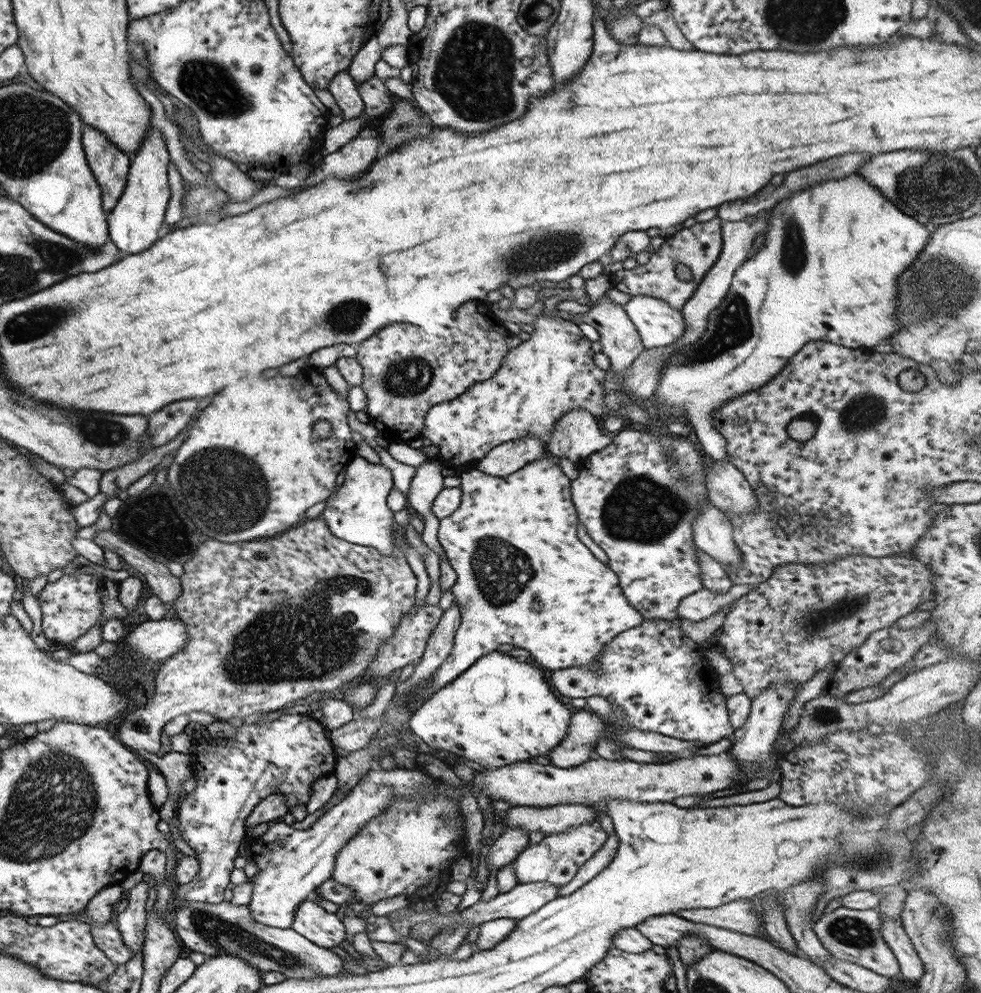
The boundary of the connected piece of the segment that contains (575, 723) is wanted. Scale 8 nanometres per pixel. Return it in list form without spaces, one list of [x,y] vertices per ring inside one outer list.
[[[586,708],[577,710],[572,716],[568,736],[553,747],[546,758],[557,768],[573,768],[591,758],[599,737],[606,734],[609,722],[594,715]]]

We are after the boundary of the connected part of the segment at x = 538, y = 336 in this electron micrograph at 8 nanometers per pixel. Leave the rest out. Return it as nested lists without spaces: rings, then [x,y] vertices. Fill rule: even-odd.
[[[557,310],[535,316],[532,325],[533,331],[529,334],[529,339],[506,352],[501,366],[491,379],[473,384],[458,397],[432,406],[425,413],[420,437],[427,438],[433,446],[437,446],[436,456],[440,459],[441,466],[460,470],[470,468],[494,446],[523,436],[537,436],[546,446],[551,438],[553,424],[569,410],[587,410],[591,416],[602,419],[605,412],[605,371],[593,363],[592,342],[585,338],[577,325],[558,317]]]

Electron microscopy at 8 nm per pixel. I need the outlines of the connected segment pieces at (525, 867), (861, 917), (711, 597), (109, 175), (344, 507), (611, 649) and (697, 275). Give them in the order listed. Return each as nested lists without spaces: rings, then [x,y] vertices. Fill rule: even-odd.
[[[587,821],[571,825],[563,832],[549,833],[535,837],[535,843],[523,849],[510,863],[517,884],[549,882],[551,886],[567,884],[579,868],[601,848],[607,838],[605,831],[597,821]]]
[[[839,908],[828,914],[823,914],[813,924],[812,930],[821,946],[831,954],[831,957],[851,961],[853,964],[869,969],[875,974],[890,977],[898,972],[898,963],[885,944],[879,932],[878,909]]]
[[[732,584],[730,590],[724,594],[701,588],[679,602],[677,615],[679,619],[691,620],[692,622],[706,620],[718,614],[722,609],[727,608],[737,598],[744,596],[752,588],[753,585]]]
[[[86,125],[81,128],[80,144],[87,167],[100,188],[102,207],[107,214],[125,188],[130,158],[113,147],[99,131]]]
[[[355,455],[345,466],[341,487],[324,500],[325,507],[318,518],[327,526],[327,530],[338,539],[351,544],[375,548],[381,556],[391,556],[393,552],[393,520],[392,512],[385,504],[385,498],[393,486],[391,473],[381,464],[369,464]]]
[[[643,619],[638,626],[625,629],[611,638],[602,656],[597,659],[597,668],[593,674],[578,667],[554,670],[550,671],[549,684],[565,698],[601,696],[610,705],[621,708],[628,727],[706,747],[721,738],[730,737],[734,729],[728,722],[725,696],[718,689],[718,675],[711,670],[703,656],[704,652],[704,647],[689,639],[678,626],[662,619]]]
[[[713,217],[706,222],[697,222],[688,228],[681,228],[670,237],[665,237],[664,242],[657,250],[650,250],[649,258],[645,264],[637,264],[631,269],[619,269],[609,276],[612,288],[617,288],[629,296],[650,296],[663,300],[680,310],[686,300],[697,289],[703,275],[715,264],[715,260],[720,254],[721,239],[721,220]],[[678,266],[687,266],[691,272],[691,280],[679,280],[675,275]]]

